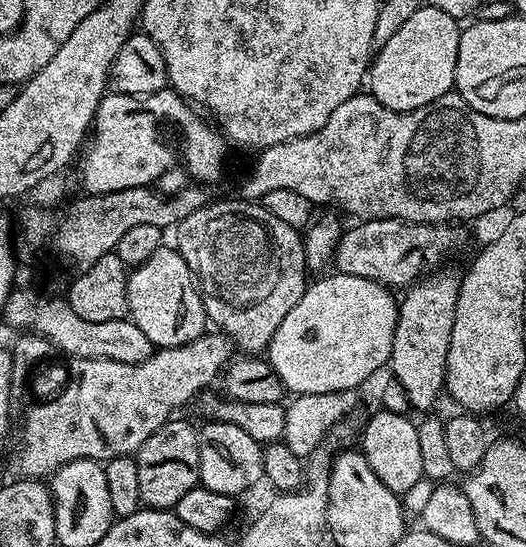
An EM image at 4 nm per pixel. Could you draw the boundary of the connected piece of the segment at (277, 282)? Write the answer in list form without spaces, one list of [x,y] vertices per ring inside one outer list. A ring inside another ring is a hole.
[[[242,197],[227,199],[224,203],[208,202],[206,207],[189,213],[185,221],[174,228],[173,240],[179,256],[187,262],[203,297],[207,318],[216,323],[218,330],[243,353],[263,353],[277,333],[277,325],[285,321],[285,313],[301,301],[309,286],[307,258],[303,248],[303,235],[296,228],[285,225],[263,208],[262,202]]]

